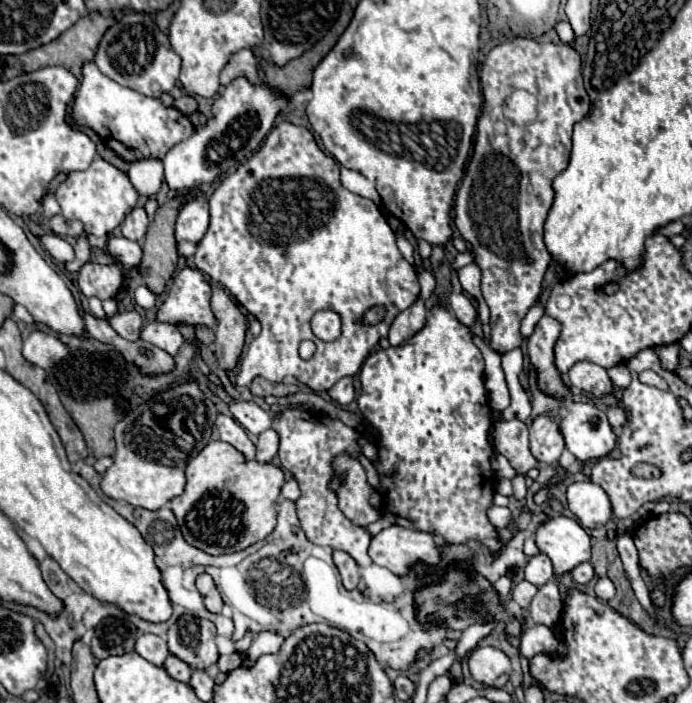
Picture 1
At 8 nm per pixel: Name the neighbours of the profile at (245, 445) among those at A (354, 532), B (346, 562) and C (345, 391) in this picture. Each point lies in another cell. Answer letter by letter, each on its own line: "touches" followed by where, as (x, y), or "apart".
A: touches (240, 423)
B: apart
C: apart

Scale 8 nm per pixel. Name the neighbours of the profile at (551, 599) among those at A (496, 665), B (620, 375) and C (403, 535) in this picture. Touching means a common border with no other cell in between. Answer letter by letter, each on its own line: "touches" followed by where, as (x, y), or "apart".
A: apart
B: apart
C: apart

